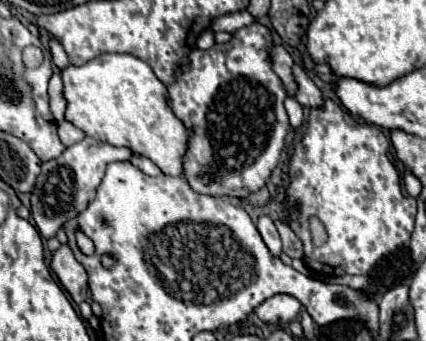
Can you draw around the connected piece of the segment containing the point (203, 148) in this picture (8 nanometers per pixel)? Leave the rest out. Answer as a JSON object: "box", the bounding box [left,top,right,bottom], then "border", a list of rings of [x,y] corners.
{"box":[169,23,287,197],"border":[[[261,23],[243,27],[227,43],[215,43],[211,49],[193,49],[189,55],[189,69],[177,71],[177,81],[169,85],[173,113],[193,129],[189,149],[185,153],[185,177],[193,191],[203,195],[229,195],[247,197],[259,191],[271,171],[279,163],[279,155],[287,137],[287,113],[283,109],[283,83],[271,69],[269,49],[273,47],[273,33]]]}

